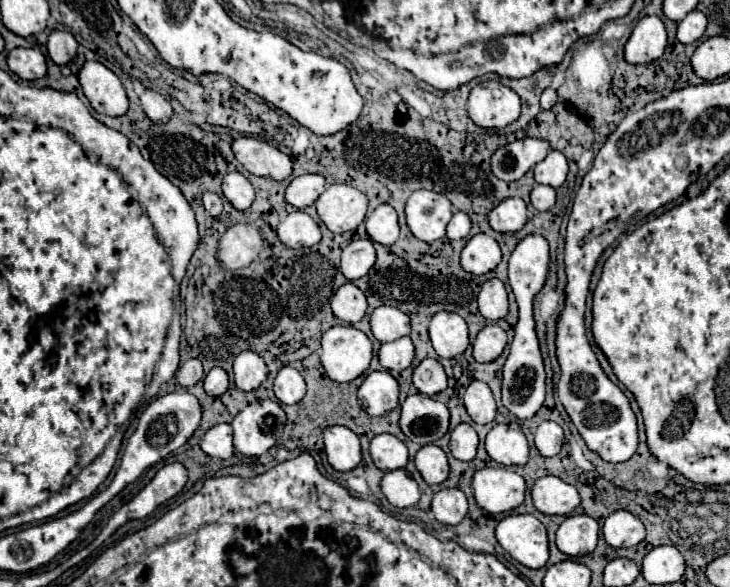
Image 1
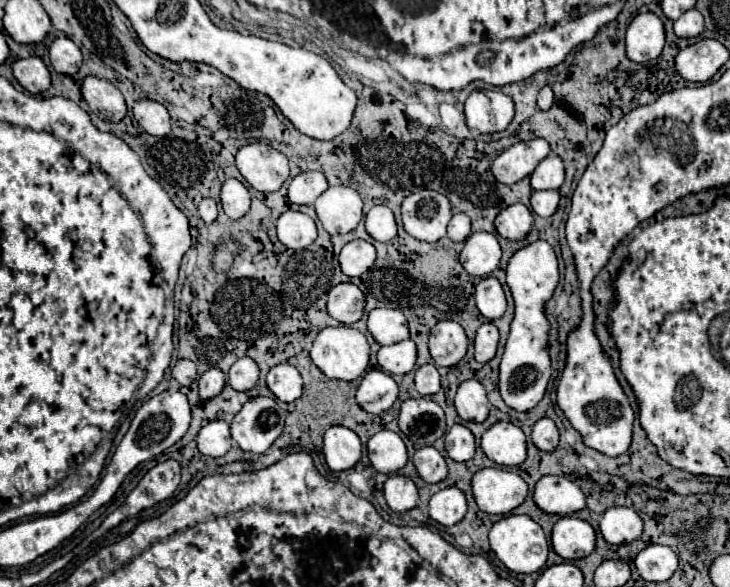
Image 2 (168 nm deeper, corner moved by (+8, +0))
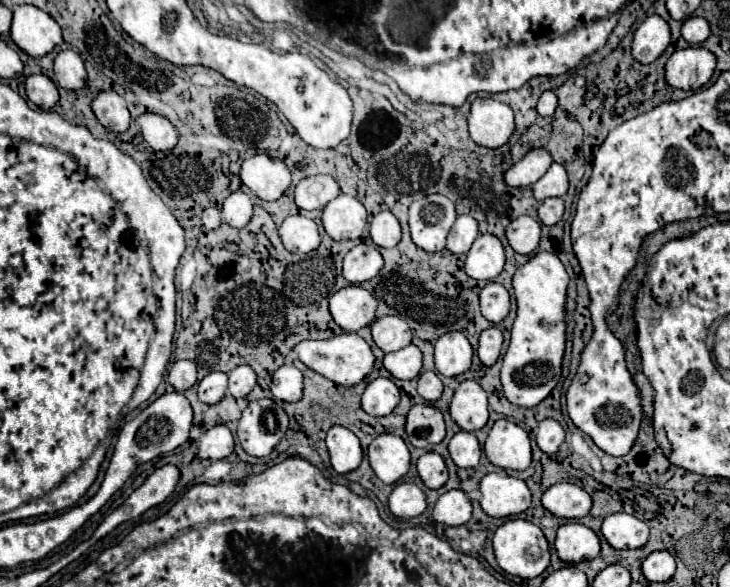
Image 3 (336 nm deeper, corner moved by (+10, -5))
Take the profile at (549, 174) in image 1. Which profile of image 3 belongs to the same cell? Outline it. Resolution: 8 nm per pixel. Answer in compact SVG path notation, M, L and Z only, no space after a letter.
M552 163L550 169L532 185L532 189L538 201L544 201L548 197L562 197L568 191L568 175L564 165Z

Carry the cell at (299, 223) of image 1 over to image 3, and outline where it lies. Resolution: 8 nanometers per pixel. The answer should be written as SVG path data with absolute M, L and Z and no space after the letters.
M294 215L288 217L280 227L282 243L292 253L310 253L320 245L320 233L312 219Z

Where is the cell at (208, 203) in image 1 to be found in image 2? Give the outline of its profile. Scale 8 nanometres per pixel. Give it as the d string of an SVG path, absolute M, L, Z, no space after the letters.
M204 198L204 200L200 202L200 206L198 206L198 212L200 212L200 218L202 218L206 224L214 222L216 216L218 216L218 212L216 212L216 202L214 202L212 198Z

